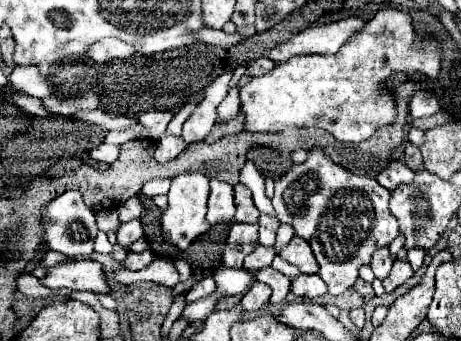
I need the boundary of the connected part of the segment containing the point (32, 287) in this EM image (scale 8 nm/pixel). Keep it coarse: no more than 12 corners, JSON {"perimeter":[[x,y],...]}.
{"perimeter":[[32,274],[18,276],[18,290],[24,296],[46,298],[54,290],[40,286]]}

